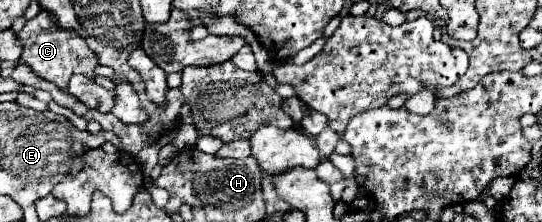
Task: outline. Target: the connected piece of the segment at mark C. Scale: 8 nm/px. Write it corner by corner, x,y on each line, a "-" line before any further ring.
27,20
27,24
23,26
23,30
17,36
23,42
21,62
29,64
37,76
57,84
61,90
65,90
65,86
69,84
69,78
73,74
83,74
95,79
95,68
99,66
97,54
93,54
93,50
89,50
85,38
81,38
75,30
63,30
57,26
55,20
51,20
51,24
47,28
31,32
29,20

